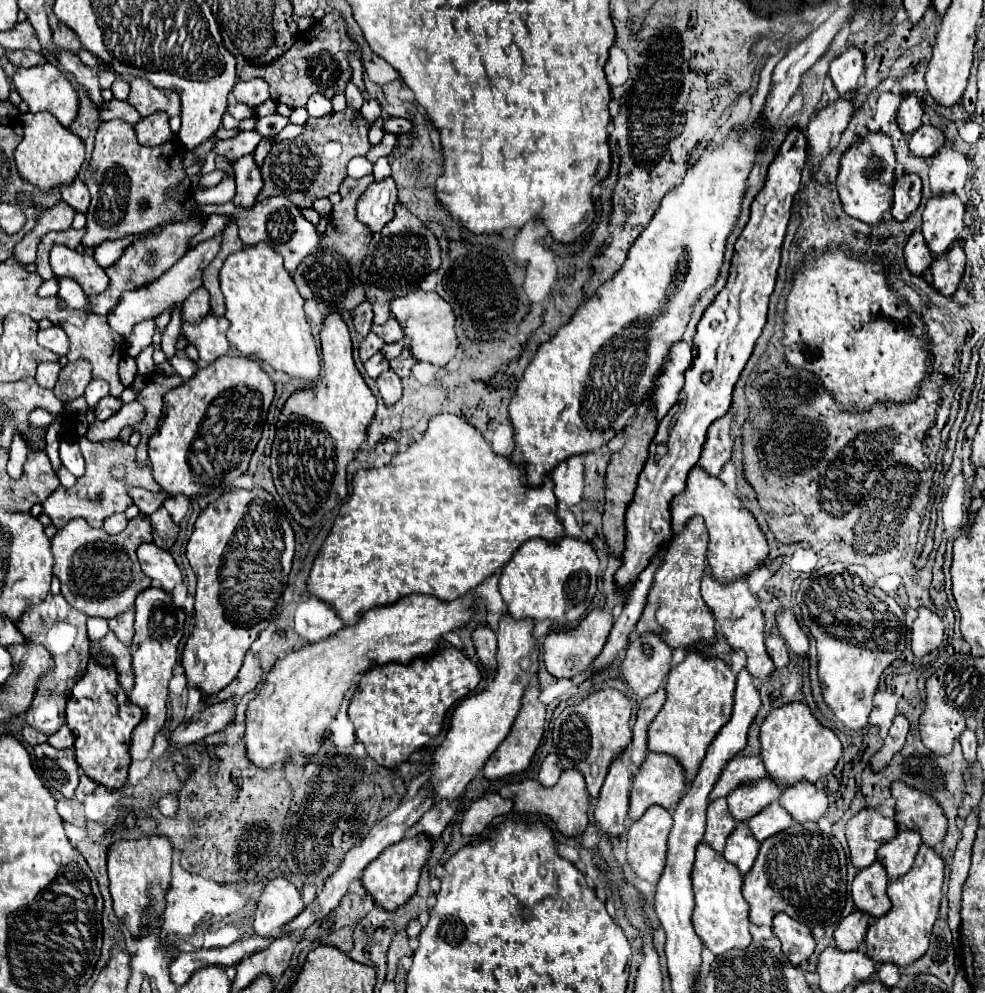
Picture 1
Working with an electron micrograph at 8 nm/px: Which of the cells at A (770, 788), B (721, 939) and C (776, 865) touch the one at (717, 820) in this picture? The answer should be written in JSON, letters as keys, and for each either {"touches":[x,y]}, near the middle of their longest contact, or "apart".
{"A":{"touches":[729,810]},"B":{"touches":[712,847]},"C":"apart"}

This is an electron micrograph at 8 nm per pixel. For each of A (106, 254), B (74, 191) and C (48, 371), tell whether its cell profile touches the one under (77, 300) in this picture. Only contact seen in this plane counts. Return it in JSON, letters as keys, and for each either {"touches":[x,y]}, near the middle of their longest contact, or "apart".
{"A":"apart","B":"apart","C":"apart"}

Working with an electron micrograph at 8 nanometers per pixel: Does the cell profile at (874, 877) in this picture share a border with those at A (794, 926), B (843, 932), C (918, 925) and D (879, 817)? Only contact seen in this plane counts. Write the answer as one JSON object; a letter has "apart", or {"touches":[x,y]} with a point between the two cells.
{"A":"apart","B":{"touches":[864,911]},"C":{"touches":[889,901]},"D":{"touches":[867,866]}}

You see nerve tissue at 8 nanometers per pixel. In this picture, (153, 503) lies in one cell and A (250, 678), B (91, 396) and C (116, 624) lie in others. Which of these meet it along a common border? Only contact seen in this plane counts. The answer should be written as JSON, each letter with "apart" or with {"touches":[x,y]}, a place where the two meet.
{"A":"apart","B":"apart","C":"apart"}

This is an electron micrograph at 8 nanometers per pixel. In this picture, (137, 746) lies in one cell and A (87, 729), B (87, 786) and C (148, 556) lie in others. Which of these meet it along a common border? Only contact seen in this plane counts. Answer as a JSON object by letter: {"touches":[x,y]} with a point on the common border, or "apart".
{"A":{"touches":[135,726]},"B":"apart","C":{"touches":[162,589]}}

